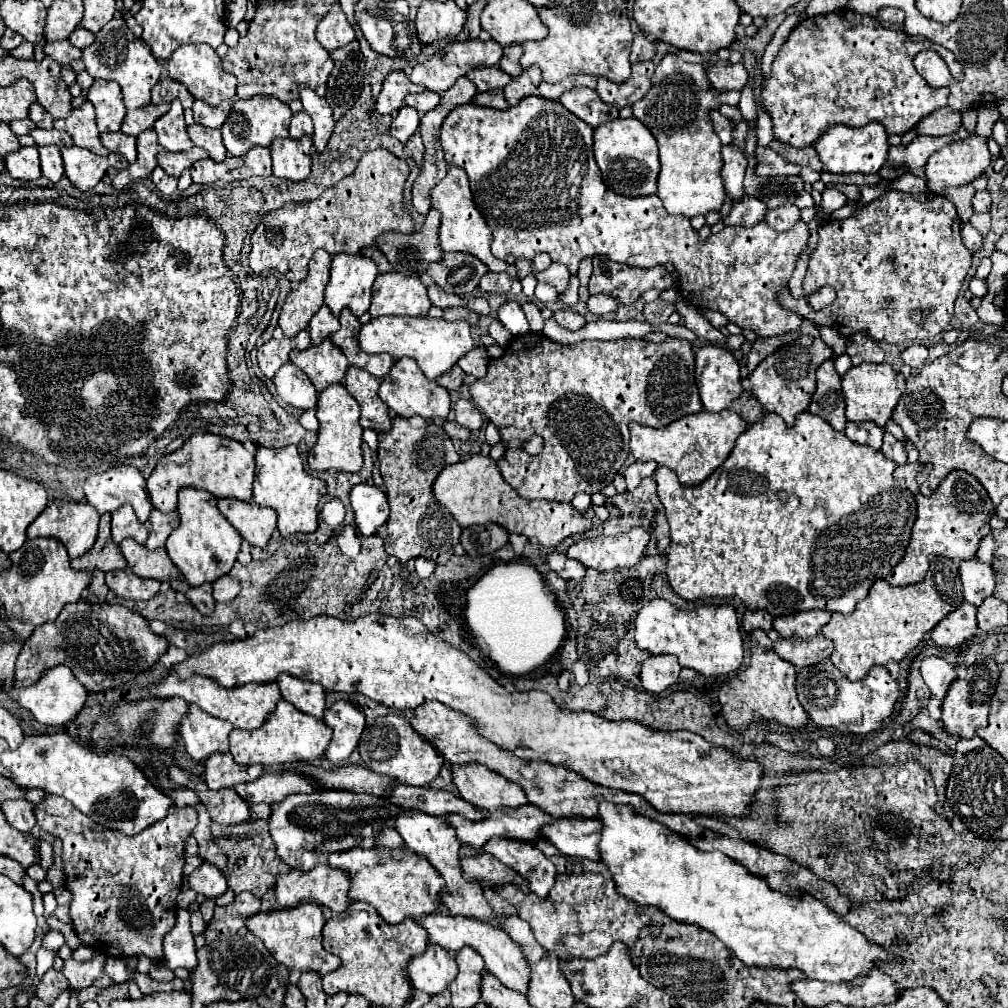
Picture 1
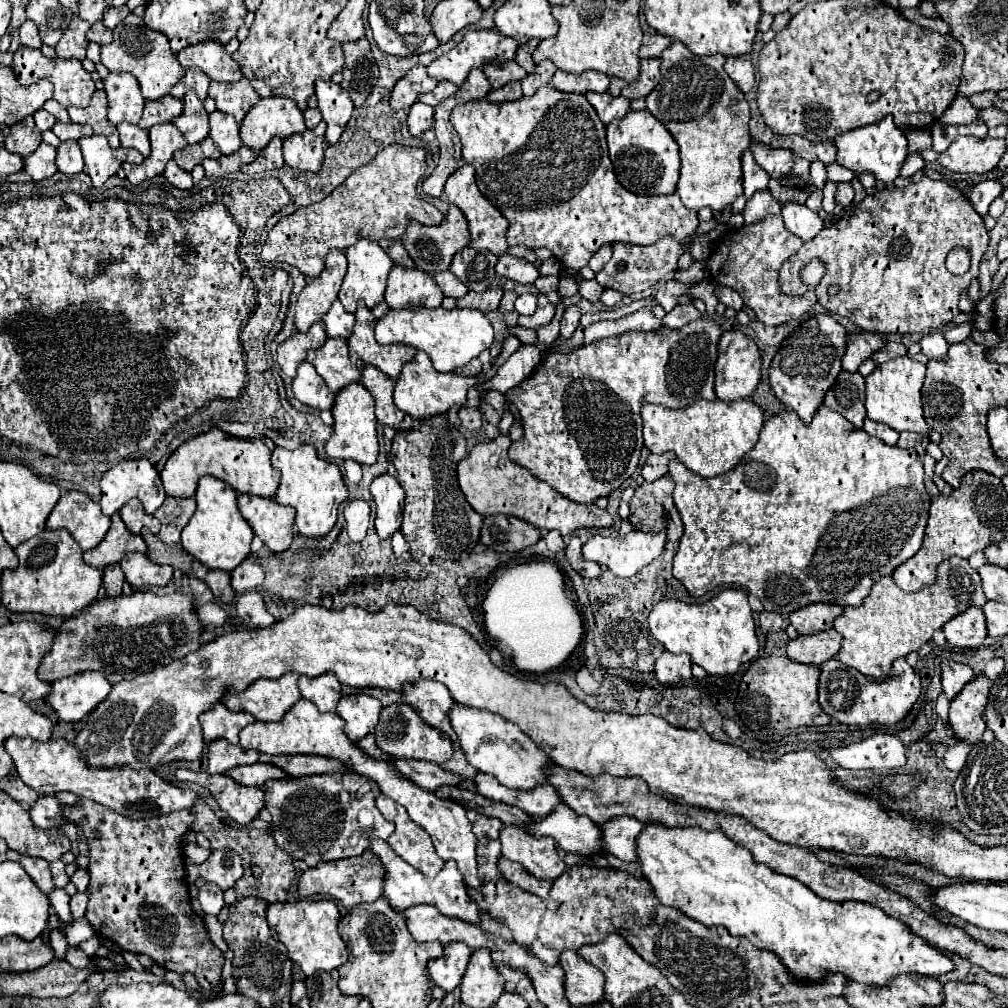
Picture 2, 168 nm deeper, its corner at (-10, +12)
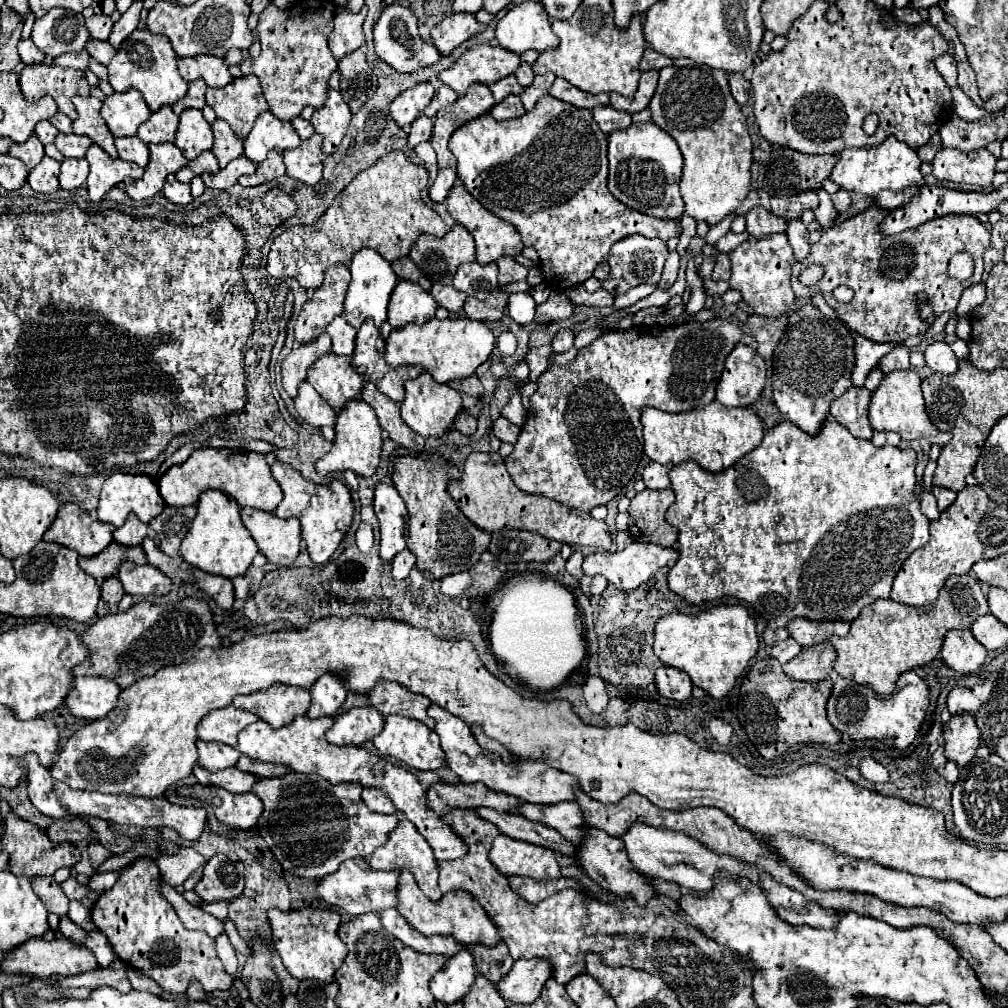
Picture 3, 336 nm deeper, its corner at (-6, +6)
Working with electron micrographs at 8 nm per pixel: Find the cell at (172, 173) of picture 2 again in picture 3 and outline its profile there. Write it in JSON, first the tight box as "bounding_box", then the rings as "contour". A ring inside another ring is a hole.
{"bounding_box":[162,175,192,205],"contour":[[[168,175],[166,179],[166,185],[162,189],[162,195],[176,203],[176,205],[188,205],[192,201],[192,195],[190,195],[190,185],[182,185],[180,181],[176,181],[174,175]]]}

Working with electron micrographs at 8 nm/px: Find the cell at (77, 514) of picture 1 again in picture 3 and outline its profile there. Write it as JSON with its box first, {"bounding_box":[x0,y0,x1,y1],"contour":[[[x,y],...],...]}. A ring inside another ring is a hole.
{"bounding_box":[44,503,114,557],"contour":[[[64,503],[50,529],[44,533],[44,539],[70,547],[80,555],[92,557],[104,551],[114,541],[112,533],[112,525],[92,519],[74,503]]]}

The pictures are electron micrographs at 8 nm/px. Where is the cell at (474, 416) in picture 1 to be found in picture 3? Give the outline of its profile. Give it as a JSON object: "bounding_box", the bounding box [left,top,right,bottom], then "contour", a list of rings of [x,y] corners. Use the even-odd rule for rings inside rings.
{"bounding_box":[492,417,520,445],"contour":[[[498,417],[498,419],[494,421],[494,425],[492,425],[492,433],[494,433],[500,441],[514,445],[516,439],[518,439],[520,427],[516,427],[514,423],[510,423],[510,421],[504,419],[504,417]]]}

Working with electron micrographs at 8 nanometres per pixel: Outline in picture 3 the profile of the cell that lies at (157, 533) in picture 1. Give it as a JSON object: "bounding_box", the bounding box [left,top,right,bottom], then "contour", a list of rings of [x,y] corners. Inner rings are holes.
{"bounding_box":[150,505,196,557],"contour":[[[166,505],[164,511],[156,519],[150,521],[150,527],[160,537],[160,549],[166,555],[170,555],[170,557],[180,555],[180,543],[182,543],[184,535],[188,533],[194,517],[196,517],[194,505],[190,505],[190,507]]]}

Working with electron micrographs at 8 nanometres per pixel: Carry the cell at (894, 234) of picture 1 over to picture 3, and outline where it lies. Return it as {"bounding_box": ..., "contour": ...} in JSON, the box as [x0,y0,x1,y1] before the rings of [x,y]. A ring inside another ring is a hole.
{"bounding_box":[792,207,990,343],"contour":[[[868,207],[862,213],[834,225],[832,229],[822,233],[822,239],[812,245],[810,255],[804,263],[794,263],[792,267],[792,289],[796,293],[798,299],[810,299],[812,293],[822,291],[826,303],[838,313],[838,317],[858,335],[876,341],[876,343],[900,343],[908,337],[914,335],[922,335],[928,331],[928,327],[934,323],[934,319],[944,313],[944,311],[954,311],[962,291],[968,285],[980,283],[982,273],[984,273],[984,251],[990,245],[990,231],[976,219],[976,217],[968,217],[968,215],[946,215],[944,219],[932,219],[928,223],[922,223],[920,227],[908,229],[904,233],[896,233],[894,239],[880,235],[880,231],[876,231],[876,227],[880,225],[880,219],[888,215],[888,211],[880,211],[880,207]],[[958,251],[966,251],[972,255],[976,269],[972,273],[972,277],[968,281],[964,281],[964,289],[962,283],[956,279],[950,279],[948,275],[948,261],[954,253]],[[808,265],[822,265],[824,267],[824,275],[822,279],[814,285],[814,287],[806,287],[800,283],[800,273],[804,267]],[[838,285],[846,285],[850,289],[854,289],[856,297],[852,297],[850,303],[840,303],[832,297],[834,287]]]}

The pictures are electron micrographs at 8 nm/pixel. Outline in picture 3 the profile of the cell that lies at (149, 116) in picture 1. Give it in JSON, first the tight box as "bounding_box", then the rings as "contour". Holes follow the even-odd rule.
{"bounding_box":[136,107,180,143],"contour":[[[162,107],[160,111],[152,113],[148,123],[140,125],[140,131],[136,133],[144,143],[166,143],[174,141],[176,129],[178,129],[180,117],[172,111],[172,107]]]}

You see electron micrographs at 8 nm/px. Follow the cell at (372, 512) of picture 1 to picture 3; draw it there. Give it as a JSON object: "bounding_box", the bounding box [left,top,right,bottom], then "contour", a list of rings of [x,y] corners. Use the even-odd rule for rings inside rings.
{"bounding_box":[374,483,408,561],"contour":[[[378,483],[374,493],[374,511],[380,523],[380,557],[392,561],[406,547],[408,511],[392,483]]]}

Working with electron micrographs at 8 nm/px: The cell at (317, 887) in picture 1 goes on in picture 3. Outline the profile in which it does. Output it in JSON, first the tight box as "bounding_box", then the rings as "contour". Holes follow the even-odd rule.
{"bounding_box":[318,857,400,915],"contour":[[[356,857],[340,863],[336,873],[326,875],[318,885],[318,895],[328,905],[344,909],[348,915],[362,915],[370,911],[378,913],[382,909],[398,905],[398,877],[400,871],[372,871],[362,857]]]}

